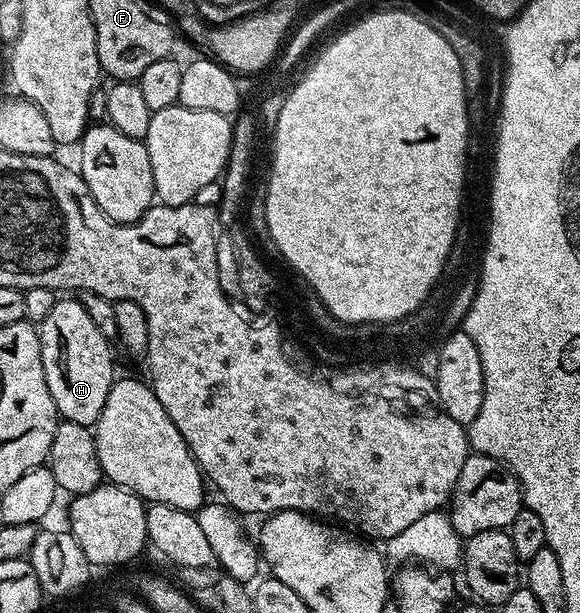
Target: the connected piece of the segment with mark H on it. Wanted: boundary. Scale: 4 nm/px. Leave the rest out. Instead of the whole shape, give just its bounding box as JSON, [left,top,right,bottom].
[38,298,114,425]

